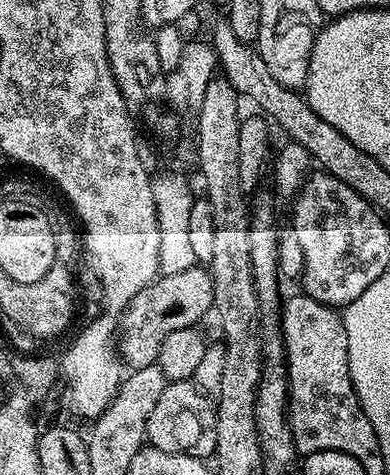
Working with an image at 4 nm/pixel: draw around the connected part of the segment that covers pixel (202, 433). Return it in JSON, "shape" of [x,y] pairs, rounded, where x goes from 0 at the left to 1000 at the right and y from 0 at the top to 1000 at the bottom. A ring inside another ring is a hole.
{"shape":[[[495,802],[428,804],[410,842],[377,884],[372,928],[410,952],[536,966],[554,943],[556,874],[541,832]]]}

